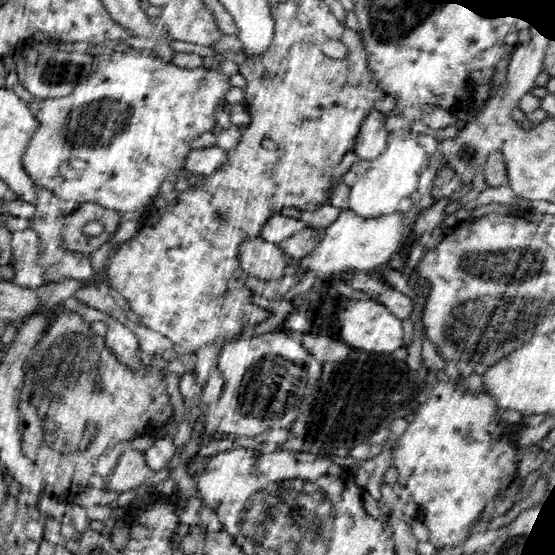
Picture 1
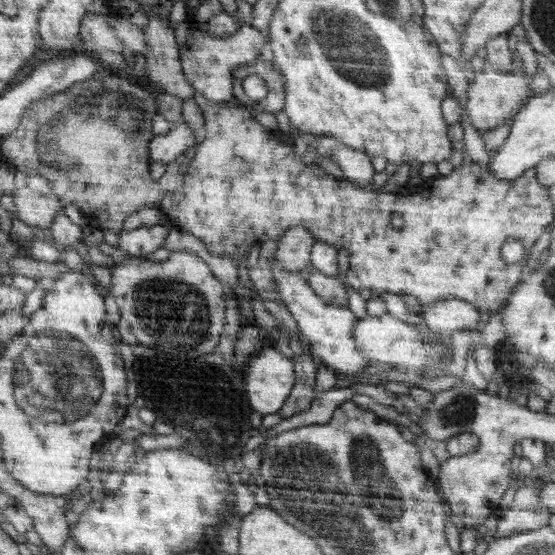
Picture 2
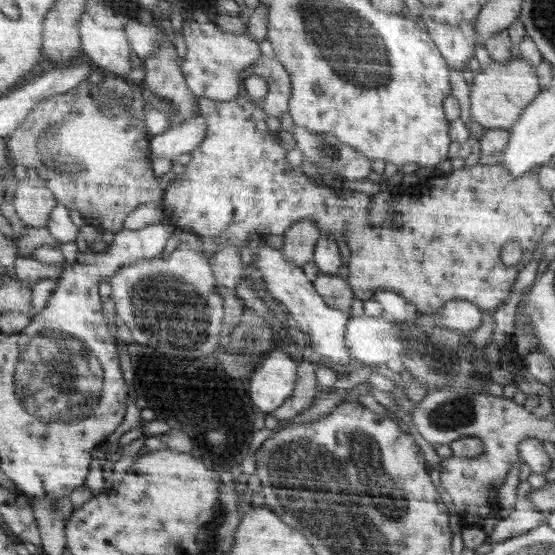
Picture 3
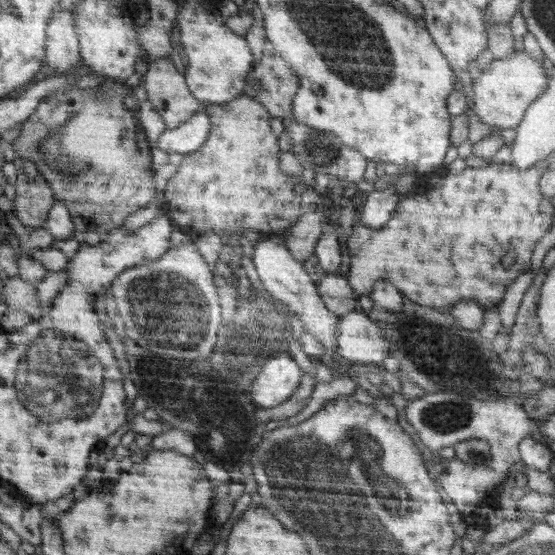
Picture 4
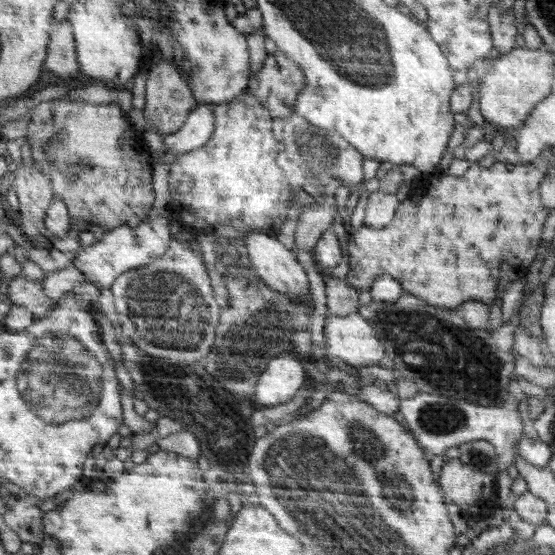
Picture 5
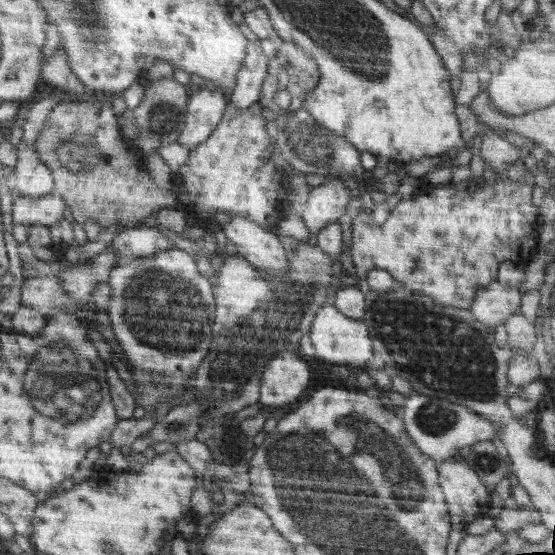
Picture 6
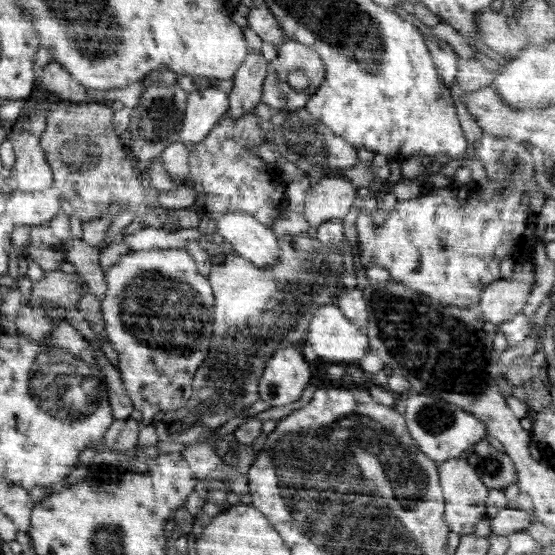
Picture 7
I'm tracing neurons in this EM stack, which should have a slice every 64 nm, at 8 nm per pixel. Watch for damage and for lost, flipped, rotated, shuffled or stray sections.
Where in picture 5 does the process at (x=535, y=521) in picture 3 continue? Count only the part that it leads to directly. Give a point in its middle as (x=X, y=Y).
(x=497, y=536)

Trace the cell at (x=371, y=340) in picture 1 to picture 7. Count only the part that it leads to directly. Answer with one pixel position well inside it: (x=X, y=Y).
(x=285, y=380)

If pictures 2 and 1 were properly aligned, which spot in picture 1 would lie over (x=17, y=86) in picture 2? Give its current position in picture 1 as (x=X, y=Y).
(x=3, y=449)

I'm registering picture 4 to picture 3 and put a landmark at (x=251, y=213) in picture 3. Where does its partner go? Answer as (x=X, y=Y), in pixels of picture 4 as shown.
(x=251, y=213)

